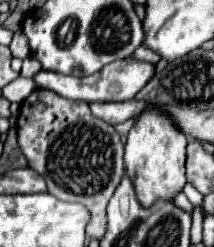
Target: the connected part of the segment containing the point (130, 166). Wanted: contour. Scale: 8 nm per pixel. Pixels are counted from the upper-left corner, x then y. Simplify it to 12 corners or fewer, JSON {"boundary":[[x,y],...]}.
{"boundary":[[150,107],[124,165],[142,207],[184,189],[188,137]]}

